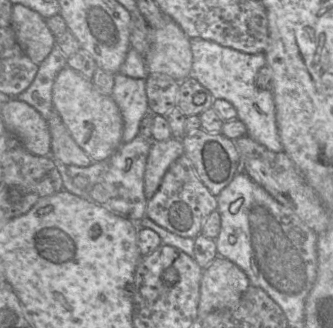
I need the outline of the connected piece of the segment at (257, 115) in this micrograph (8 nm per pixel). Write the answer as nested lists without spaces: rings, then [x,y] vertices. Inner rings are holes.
[[[199,37],[190,38],[190,47],[193,55],[190,77],[207,88],[214,99],[227,100],[236,108],[238,119],[245,124],[248,136],[273,152],[284,151],[278,133],[273,92],[260,89],[255,83],[257,73],[266,65],[265,54],[241,52]]]

